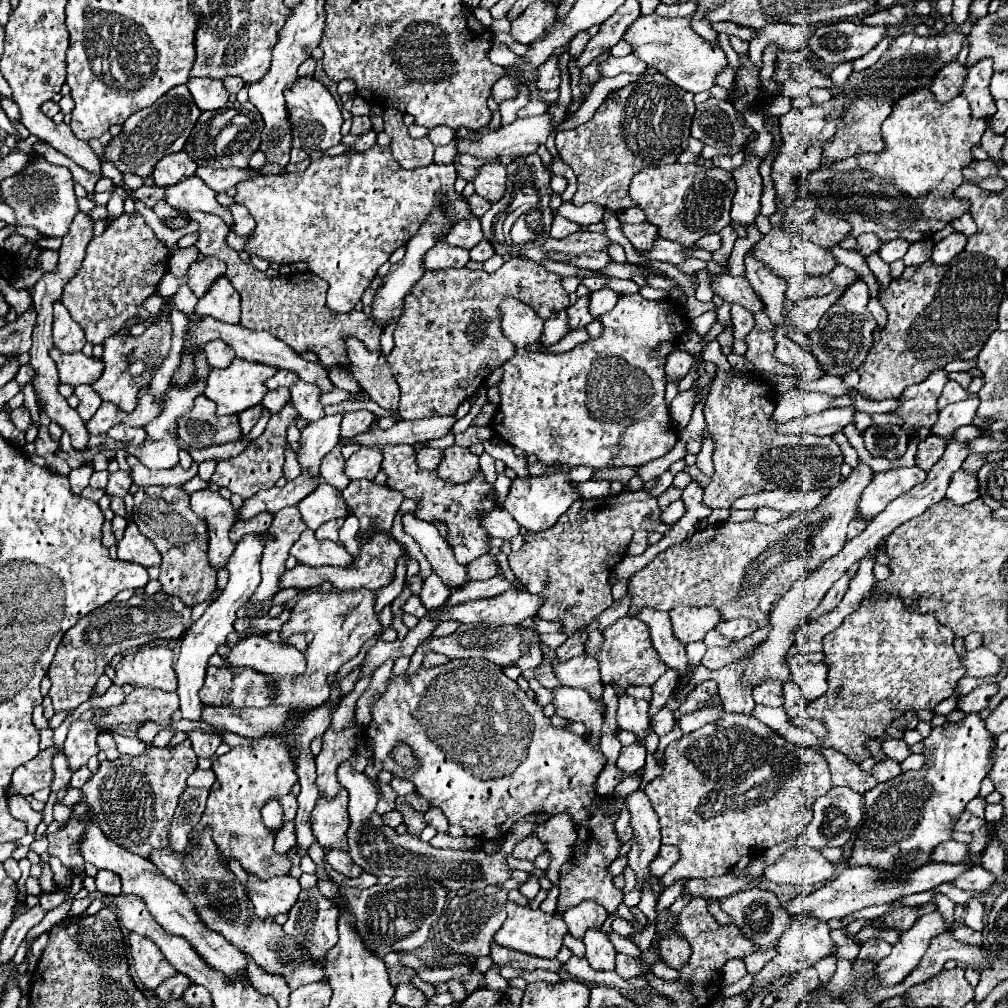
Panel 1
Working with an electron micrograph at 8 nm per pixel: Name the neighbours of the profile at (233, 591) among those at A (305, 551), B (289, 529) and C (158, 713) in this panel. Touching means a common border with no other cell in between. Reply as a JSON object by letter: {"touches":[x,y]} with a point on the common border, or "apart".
{"A":"apart","B":{"touches":[259,566]},"C":{"touches":[178,699]}}

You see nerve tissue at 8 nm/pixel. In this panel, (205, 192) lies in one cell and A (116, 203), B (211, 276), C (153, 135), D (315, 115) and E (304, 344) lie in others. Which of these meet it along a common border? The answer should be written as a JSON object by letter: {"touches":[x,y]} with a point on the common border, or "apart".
{"A":"apart","B":"apart","C":"apart","D":"apart","E":{"touches":[214,215]}}

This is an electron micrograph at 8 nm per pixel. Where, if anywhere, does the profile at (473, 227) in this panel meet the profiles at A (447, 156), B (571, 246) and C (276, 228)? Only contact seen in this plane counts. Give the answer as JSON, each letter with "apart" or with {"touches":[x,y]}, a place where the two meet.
{"A":"apart","B":"apart","C":{"touches":[463,219]}}

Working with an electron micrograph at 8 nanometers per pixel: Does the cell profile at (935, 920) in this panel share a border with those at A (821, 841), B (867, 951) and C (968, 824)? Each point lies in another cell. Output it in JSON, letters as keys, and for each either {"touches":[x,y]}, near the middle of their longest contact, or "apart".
{"A":"apart","B":{"touches":[886,956]},"C":"apart"}

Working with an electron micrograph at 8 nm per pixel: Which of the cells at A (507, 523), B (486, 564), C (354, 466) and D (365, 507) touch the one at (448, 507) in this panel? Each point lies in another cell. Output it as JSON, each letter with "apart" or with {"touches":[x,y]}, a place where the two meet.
{"A":{"touches":[481,523]},"B":{"touches":[476,558]},"C":{"touches":[382,457]},"D":{"touches":[395,490]}}

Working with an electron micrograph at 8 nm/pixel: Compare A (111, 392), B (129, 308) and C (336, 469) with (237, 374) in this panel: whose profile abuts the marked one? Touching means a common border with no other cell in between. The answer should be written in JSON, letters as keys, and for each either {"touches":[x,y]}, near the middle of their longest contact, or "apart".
{"A":"apart","B":"apart","C":"apart"}

